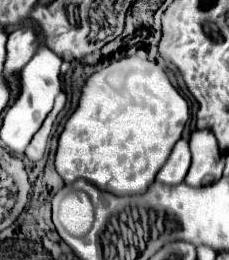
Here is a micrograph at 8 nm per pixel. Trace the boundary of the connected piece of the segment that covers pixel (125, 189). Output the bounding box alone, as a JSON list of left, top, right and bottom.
[55,57,189,195]

